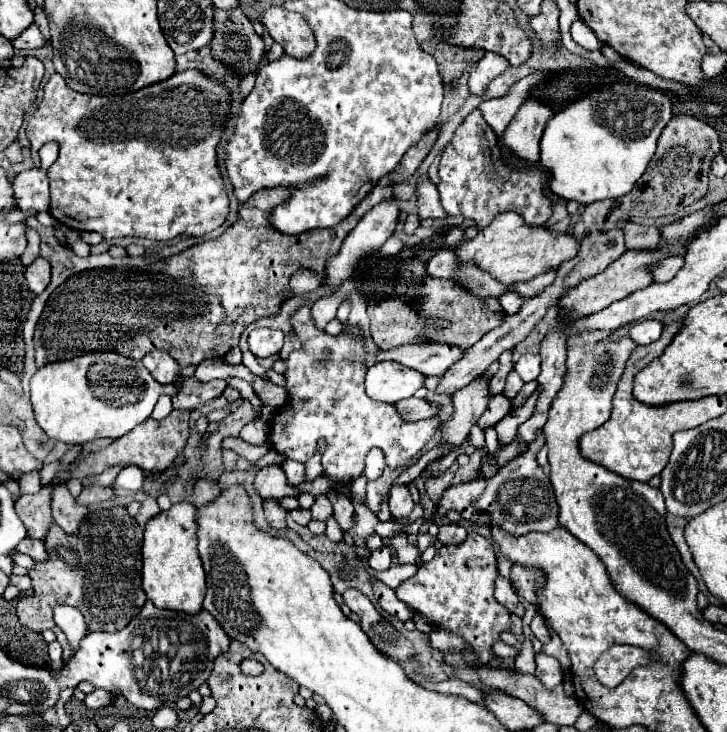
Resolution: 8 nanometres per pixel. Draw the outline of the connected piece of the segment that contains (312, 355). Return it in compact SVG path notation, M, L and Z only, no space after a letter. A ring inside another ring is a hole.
M306 301L292 315L292 329L302 341L302 349L292 351L286 359L284 389L288 401L278 407L268 421L268 445L282 457L306 463L316 453L318 439L326 439L328 447L322 455L324 475L336 485L350 485L364 473L364 457L372 447L380 447L386 453L386 463L392 465L392 469L400 469L436 435L442 425L440 417L414 423L404 421L394 405L372 401L366 395L364 375L370 353L360 327L330 335L314 325L312 305ZM324 351L332 353L326 365L320 363Z

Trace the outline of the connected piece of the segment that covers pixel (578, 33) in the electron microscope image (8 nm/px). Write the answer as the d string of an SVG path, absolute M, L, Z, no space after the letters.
M578 19L578 21L572 23L570 33L572 33L572 39L574 39L580 47L584 47L584 49L588 49L588 51L600 49L600 39L594 35L594 31L592 31L586 23L582 23L582 19Z

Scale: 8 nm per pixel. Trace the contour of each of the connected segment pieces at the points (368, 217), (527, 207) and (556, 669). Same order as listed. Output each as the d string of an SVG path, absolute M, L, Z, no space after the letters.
M390 199L386 203L378 203L376 207L372 207L372 211L366 213L360 219L360 223L350 231L350 235L344 239L338 255L334 255L334 259L328 259L322 285L336 289L336 287L340 287L342 281L350 279L354 273L354 267L358 267L358 259L362 259L366 255L374 255L374 251L378 251L386 243L386 239L392 235L392 231L396 229L396 223L398 223L398 213L400 213L400 209L398 209L394 199Z
M474 109L466 121L456 129L452 141L446 145L442 157L440 157L440 165L438 165L438 175L440 175L440 183L438 183L438 193L440 193L440 203L442 209L450 215L450 217L468 217L474 219L476 225L480 229L484 229L486 225L490 225L494 221L496 215L506 213L506 211L516 211L530 227L540 227L544 225L550 217L552 217L552 203L550 199L544 195L544 187L548 185L550 177L544 169L538 167L524 167L524 169L512 169L508 167L498 151L498 139L492 133L490 125L484 123L482 115Z
M536 653L536 677L546 689L554 689L564 681L560 663L546 653Z

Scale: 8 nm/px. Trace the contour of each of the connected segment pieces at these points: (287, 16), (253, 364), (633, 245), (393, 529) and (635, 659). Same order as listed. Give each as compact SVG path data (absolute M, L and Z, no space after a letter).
M272 5L264 11L260 21L268 29L270 37L284 47L284 53L296 59L304 59L314 51L316 41L310 25L306 19L302 19L302 15L286 11L282 5Z
M250 351L243 353L242 364L248 367L252 373L269 380L266 369L258 364L256 357Z
M632 221L620 223L618 227L624 233L628 249L654 249L654 247L658 247L658 241L660 241L658 227L638 225L638 223L632 223Z
M388 521L388 523L378 523L378 525L376 525L376 533L378 533L380 537L392 537L392 535L402 533L402 531L404 531L404 527L398 527L398 525L392 523L392 521Z
M614 645L596 661L594 671L602 685L616 687L624 681L624 677L638 665L652 665L656 661L654 653L642 647L630 645Z

